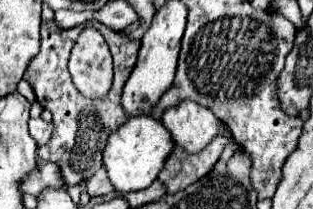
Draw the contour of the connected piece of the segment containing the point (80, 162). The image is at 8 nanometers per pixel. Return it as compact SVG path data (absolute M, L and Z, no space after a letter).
M55 21L43 23L41 25L41 51L29 63L29 67L23 75L23 79L27 79L33 87L33 91L37 93L37 101L53 113L53 135L51 135L49 143L39 147L39 157L57 163L61 177L67 185L79 185L81 181L89 179L89 175L93 175L103 165L101 155L103 155L109 135L127 121L123 107L121 107L121 89L135 67L137 53L141 47L141 41L133 41L123 33L115 33L99 21L89 21L85 25L91 25L101 31L101 35L105 37L105 41L111 49L111 55L113 55L115 75L113 75L113 85L107 95L103 95L99 99L83 97L71 81L67 61L69 61L71 47L73 47L77 35L81 33L81 25L77 25L73 29L59 29L55 25Z

